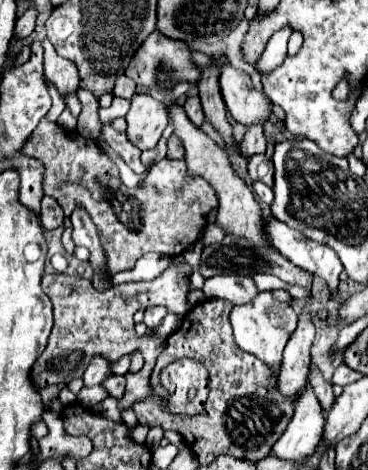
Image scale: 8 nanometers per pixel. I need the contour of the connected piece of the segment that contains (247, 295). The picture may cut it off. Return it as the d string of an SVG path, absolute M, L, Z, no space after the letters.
M221 274L207 278L203 292L207 294L207 298L223 298L235 306L247 304L259 294L253 280L239 274Z

